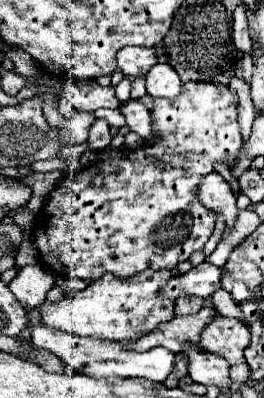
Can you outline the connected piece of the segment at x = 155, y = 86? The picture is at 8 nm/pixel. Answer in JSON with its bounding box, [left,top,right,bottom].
[146,62,180,98]

